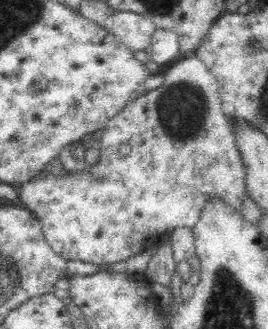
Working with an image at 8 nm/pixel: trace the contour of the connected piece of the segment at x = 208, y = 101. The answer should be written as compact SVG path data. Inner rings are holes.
M191 53L185 56L184 59L175 61L169 70L164 75L163 83L156 89L146 91L143 95L132 99L126 103L125 107L121 108L118 114L115 114L113 119L110 119L106 126L102 129L103 134L100 139L99 161L93 165L86 165L83 172L72 172L66 170L63 175L54 177L50 173L37 172L36 175L29 181L18 185L19 202L23 207L36 216L41 222L42 232L49 247L66 260L79 260L85 263L94 263L102 265L103 263L117 263L137 255L149 247L149 244L165 234L171 234L175 228L185 227L193 229L195 223L199 221L201 209L211 198L221 198L224 203L232 205L236 211L241 209L241 200L245 200L248 196L247 186L245 186L245 170L241 154L235 146L235 132L231 130L231 120L227 117L226 112L222 110L222 101L219 95L219 82L215 81L215 76L195 55ZM128 143L131 147L131 152L125 157L119 156L119 145Z

